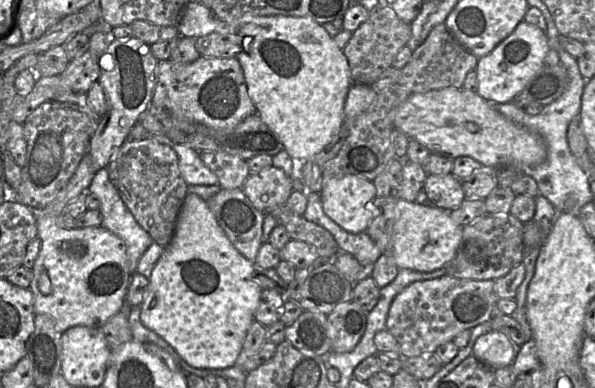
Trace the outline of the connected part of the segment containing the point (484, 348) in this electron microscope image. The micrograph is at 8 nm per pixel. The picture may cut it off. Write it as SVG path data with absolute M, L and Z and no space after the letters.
M490 330L476 340L472 355L492 370L510 367L517 349L510 338L500 331Z

